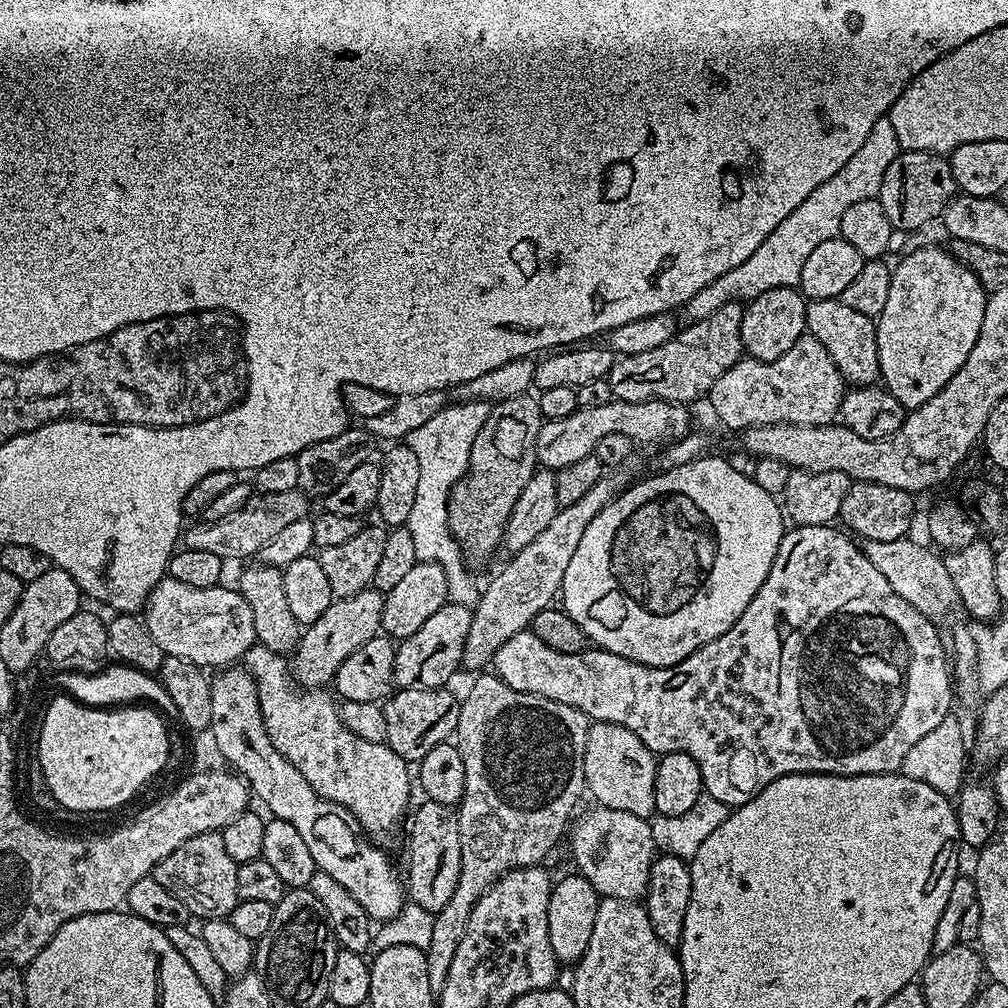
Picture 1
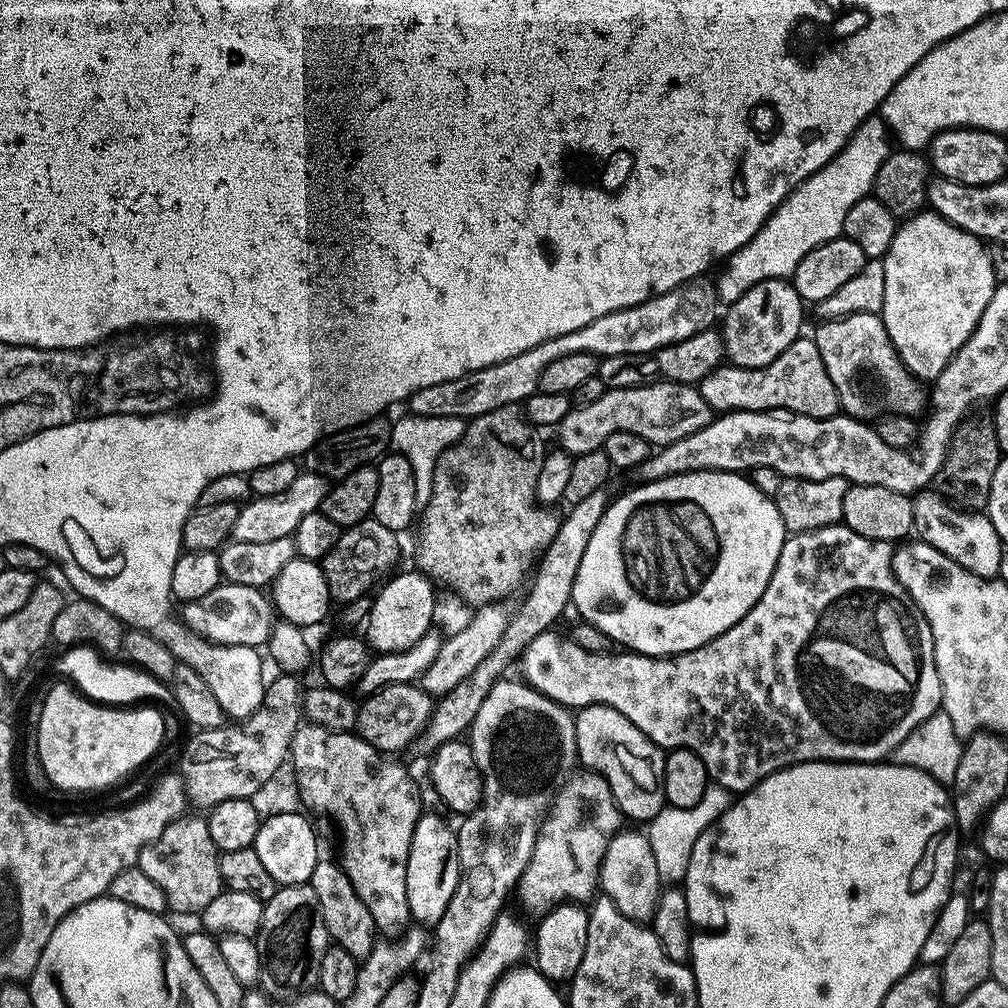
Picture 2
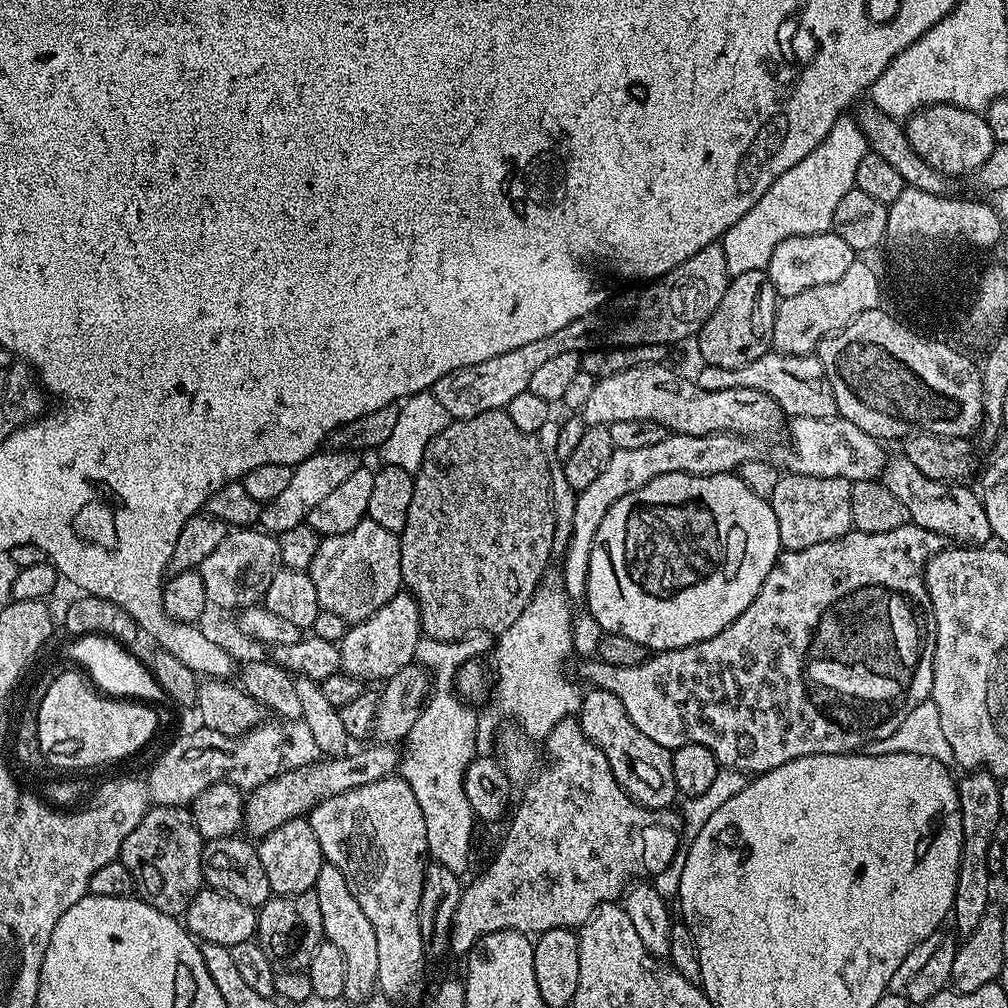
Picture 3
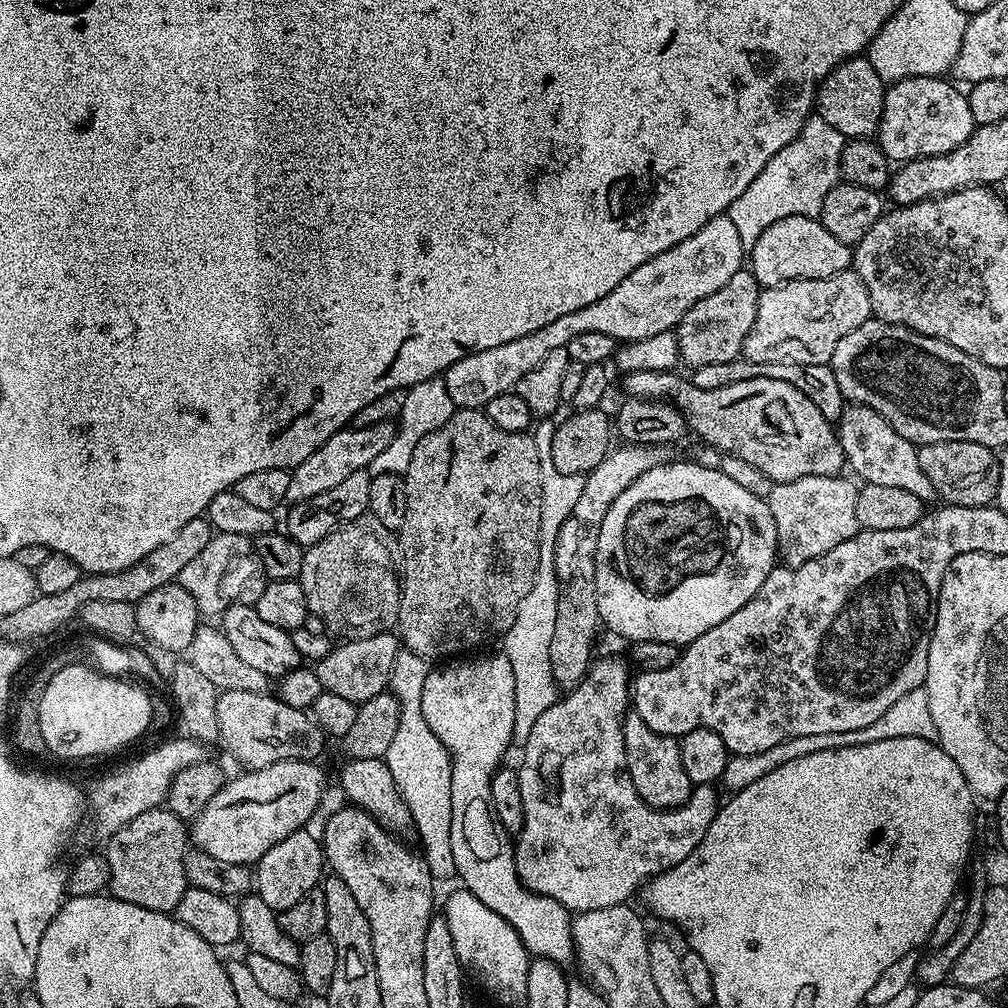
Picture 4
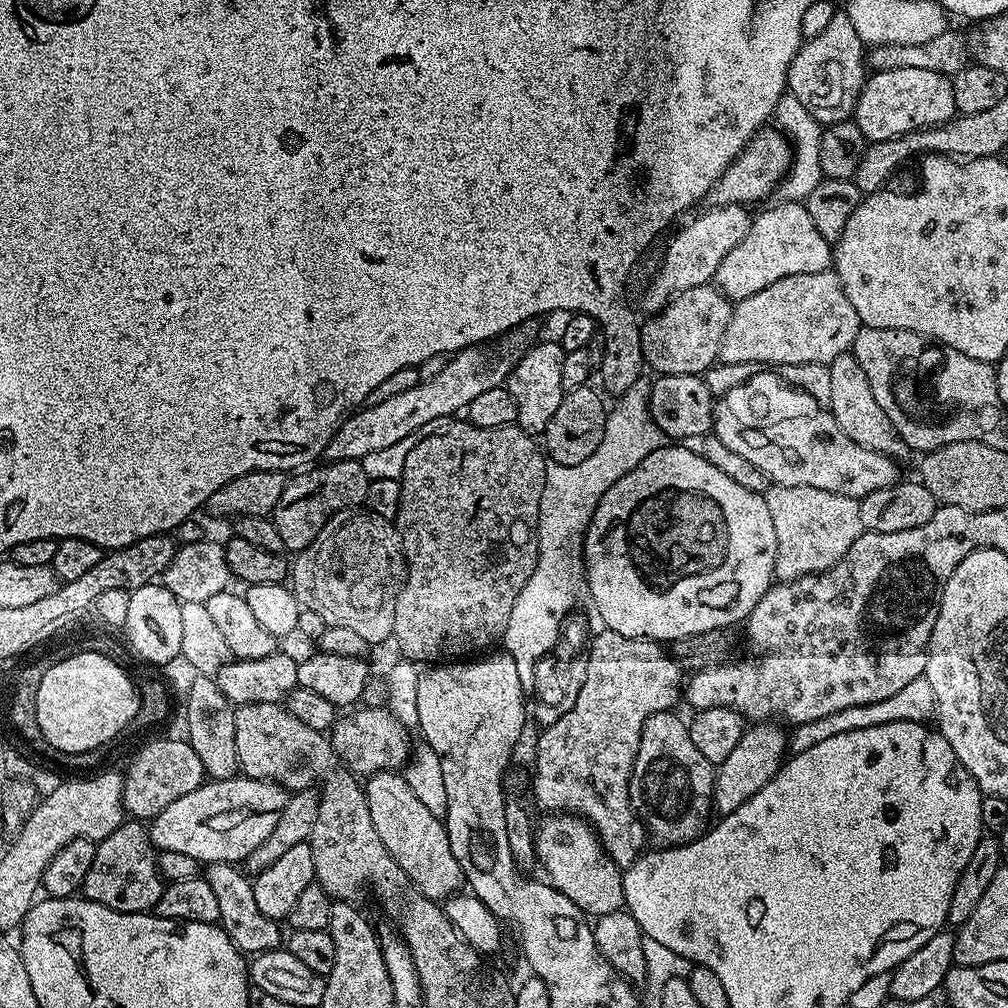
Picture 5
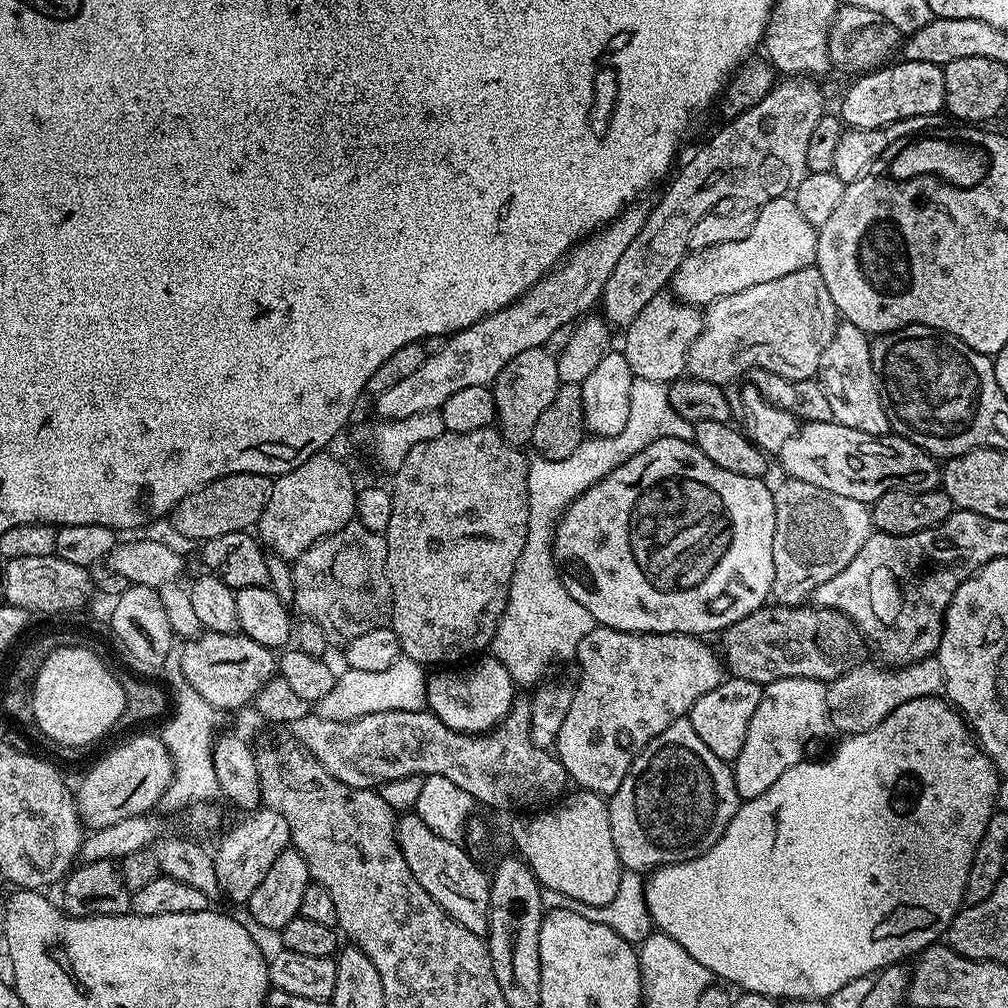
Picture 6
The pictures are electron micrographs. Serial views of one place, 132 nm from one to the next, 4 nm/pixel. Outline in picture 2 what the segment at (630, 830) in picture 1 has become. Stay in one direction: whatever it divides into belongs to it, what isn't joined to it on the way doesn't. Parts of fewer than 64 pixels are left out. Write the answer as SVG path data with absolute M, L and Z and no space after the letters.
M643 831L620 832L609 844L607 841L603 845L598 888L610 898L610 902L614 902L614 906L618 906L618 910L622 910L622 914L626 914L626 918L651 921L658 906L662 881L654 863L654 850L650 850L650 842Z

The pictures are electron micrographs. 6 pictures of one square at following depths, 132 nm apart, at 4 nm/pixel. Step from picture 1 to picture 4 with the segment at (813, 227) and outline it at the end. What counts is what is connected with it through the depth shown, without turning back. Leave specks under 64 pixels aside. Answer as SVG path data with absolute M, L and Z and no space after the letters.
M809 116L804 129L796 135L796 140L790 142L766 166L762 166L762 174L746 186L746 190L729 206L727 215L734 226L738 226L738 238L742 238L742 246L751 250L754 242L766 226L774 226L774 222L782 218L795 216L819 217L822 202L826 202L826 194L839 183L841 179L841 154L846 143L846 137L820 116Z

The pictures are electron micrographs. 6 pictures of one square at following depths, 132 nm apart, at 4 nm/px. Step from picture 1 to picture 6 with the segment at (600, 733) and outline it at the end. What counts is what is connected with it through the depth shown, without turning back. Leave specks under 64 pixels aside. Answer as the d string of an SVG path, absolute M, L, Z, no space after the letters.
M676 718L659 729L652 741L635 753L632 765L622 778L622 786L607 801L611 837L621 865L629 872L651 873L663 864L677 864L698 858L730 826L730 818L741 806L741 798L732 777L729 761L718 758L694 734L694 726L686 718Z

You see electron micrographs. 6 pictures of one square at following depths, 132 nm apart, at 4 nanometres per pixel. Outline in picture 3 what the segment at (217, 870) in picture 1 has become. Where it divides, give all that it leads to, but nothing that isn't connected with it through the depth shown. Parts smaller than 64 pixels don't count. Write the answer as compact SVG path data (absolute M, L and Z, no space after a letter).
M162 804L149 807L148 813L130 830L118 859L130 870L139 899L167 916L183 917L184 911L200 889L205 887L202 874L204 841L198 834L187 807Z

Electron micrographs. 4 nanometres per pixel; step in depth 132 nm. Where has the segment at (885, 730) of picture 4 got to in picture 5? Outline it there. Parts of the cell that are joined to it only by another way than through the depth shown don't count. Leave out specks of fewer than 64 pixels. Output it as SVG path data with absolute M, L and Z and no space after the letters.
M924 676L914 678L898 694L886 698L877 704L854 706L850 710L838 710L834 714L826 714L826 718L818 718L814 722L797 724L790 732L790 748L793 753L810 750L818 742L826 742L826 738L834 738L834 734L846 734L850 730L866 730L870 726L882 726L888 722L918 722L931 721L936 714L936 699L934 690L930 690L930 682Z

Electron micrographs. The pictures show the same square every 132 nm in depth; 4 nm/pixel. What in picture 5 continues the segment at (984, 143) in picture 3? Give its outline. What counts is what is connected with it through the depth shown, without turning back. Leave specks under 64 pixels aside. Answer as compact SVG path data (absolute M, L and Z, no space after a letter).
M891 68L873 71L865 79L854 119L865 141L877 144L914 130L945 124L955 115L957 110L952 81L945 73L917 68Z

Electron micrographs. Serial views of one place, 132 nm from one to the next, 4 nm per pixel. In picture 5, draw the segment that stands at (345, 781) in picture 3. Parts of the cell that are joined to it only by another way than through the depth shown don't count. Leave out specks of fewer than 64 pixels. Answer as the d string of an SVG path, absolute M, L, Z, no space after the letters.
M243 774L231 780L209 779L198 790L190 790L190 794L178 798L178 802L170 802L166 810L152 817L147 825L148 838L160 852L175 850L204 866L239 865L274 834L274 826L278 826L278 818L289 799L289 793L270 780L252 780Z

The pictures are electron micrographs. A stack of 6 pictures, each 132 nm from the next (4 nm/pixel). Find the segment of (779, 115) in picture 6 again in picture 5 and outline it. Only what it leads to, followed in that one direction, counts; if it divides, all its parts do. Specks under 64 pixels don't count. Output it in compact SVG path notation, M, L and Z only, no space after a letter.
M761 129L727 168L723 178L712 187L706 197L711 205L742 204L750 206L752 202L758 202L772 192L775 193L781 181L791 171L794 148L791 141L782 136L779 129L770 129Z

